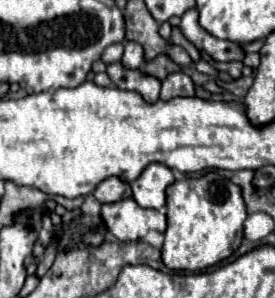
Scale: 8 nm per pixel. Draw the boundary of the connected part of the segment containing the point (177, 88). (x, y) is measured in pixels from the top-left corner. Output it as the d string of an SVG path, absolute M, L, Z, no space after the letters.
M175 72L161 82L161 100L171 100L173 96L195 96L195 84L187 74Z

